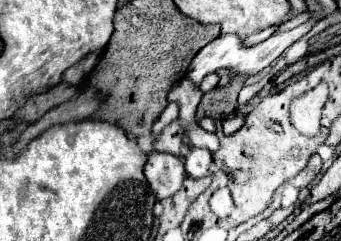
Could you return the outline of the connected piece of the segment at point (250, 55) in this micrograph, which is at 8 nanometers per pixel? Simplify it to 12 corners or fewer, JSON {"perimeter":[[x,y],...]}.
{"perimeter":[[318,20],[244,46],[222,34],[196,54],[188,78],[218,68],[258,74]]}

